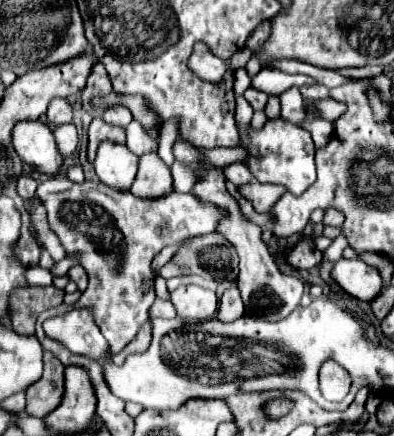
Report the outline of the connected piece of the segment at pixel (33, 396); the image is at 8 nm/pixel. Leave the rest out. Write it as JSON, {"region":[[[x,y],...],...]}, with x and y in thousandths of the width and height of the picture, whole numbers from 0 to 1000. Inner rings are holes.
{"region":[[[112,805],[112,860],[66,892],[66,943],[86,956],[122,952],[137,933],[147,933],[162,901],[162,837]]]}

